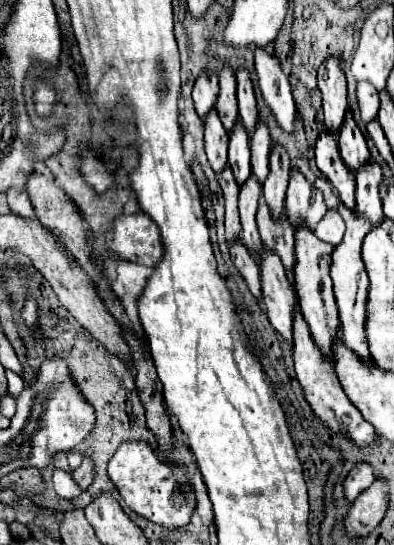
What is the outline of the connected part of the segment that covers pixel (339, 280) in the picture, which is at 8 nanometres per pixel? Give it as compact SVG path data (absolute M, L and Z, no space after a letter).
M338 202L336 208L344 222L346 222L346 234L342 238L342 242L334 248L332 252L332 282L334 282L334 296L336 296L336 304L338 304L338 314L340 314L340 326L342 326L342 338L344 344L354 350L362 360L370 360L370 350L366 346L366 294L368 294L368 274L366 274L366 266L362 262L362 240L364 236L370 232L370 224L368 220L356 212L350 210L348 206L344 206L342 202Z

